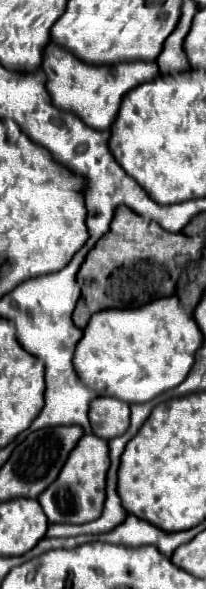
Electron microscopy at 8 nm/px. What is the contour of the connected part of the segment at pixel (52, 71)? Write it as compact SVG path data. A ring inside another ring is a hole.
M48 44L42 58L42 70L46 74L46 90L56 108L62 108L70 114L76 114L92 126L94 130L108 130L114 122L120 100L132 88L150 82L158 76L156 62L122 62L120 66L84 66L76 56L68 54L56 44Z

